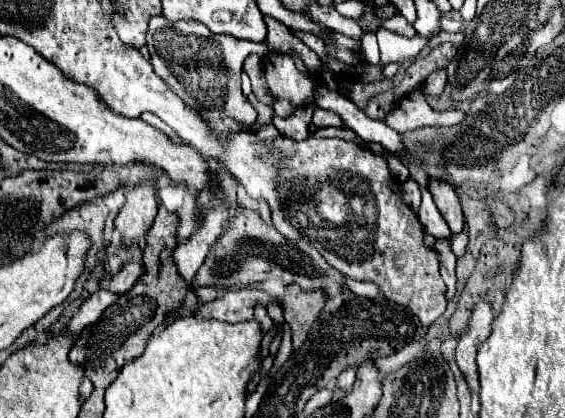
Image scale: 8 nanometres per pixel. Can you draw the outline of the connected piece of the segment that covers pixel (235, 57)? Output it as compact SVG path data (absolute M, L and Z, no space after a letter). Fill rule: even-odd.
M154 16L146 34L146 46L154 72L190 108L206 116L216 134L226 130L240 130L240 124L252 124L256 120L254 108L242 96L240 74L246 56L266 54L266 44L254 44L250 40L238 40L234 36L212 34L202 22L196 20L172 22L164 16Z

